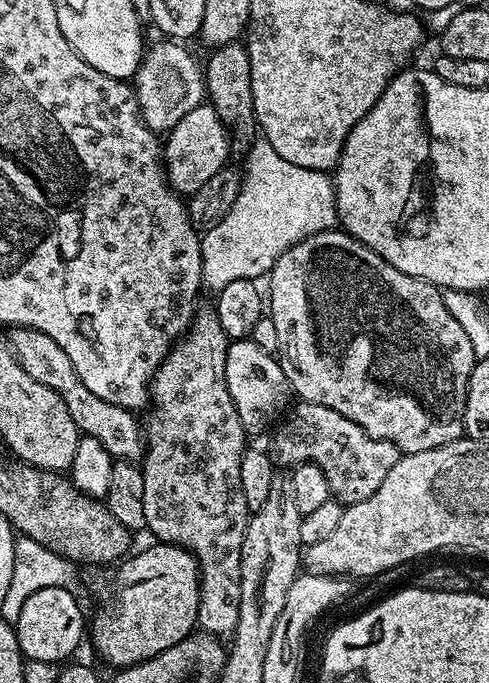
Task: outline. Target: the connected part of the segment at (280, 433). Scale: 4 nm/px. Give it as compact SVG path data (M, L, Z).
M303 402L297 405L275 425L271 433L270 452L275 463L287 466L316 464L322 474L326 474L332 496L344 506L368 500L370 494L382 486L394 462L400 460L400 449L390 442L366 434L362 426L350 422L350 418L342 418L342 414L338 414L338 410L330 410L330 406Z

